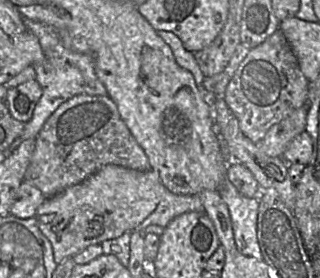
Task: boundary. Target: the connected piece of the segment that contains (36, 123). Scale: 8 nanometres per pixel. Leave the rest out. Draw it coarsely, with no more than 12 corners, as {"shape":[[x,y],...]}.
{"shape":[[25,18],[42,62],[42,88],[21,141],[76,95],[107,96],[92,59],[67,48],[49,25]]}

